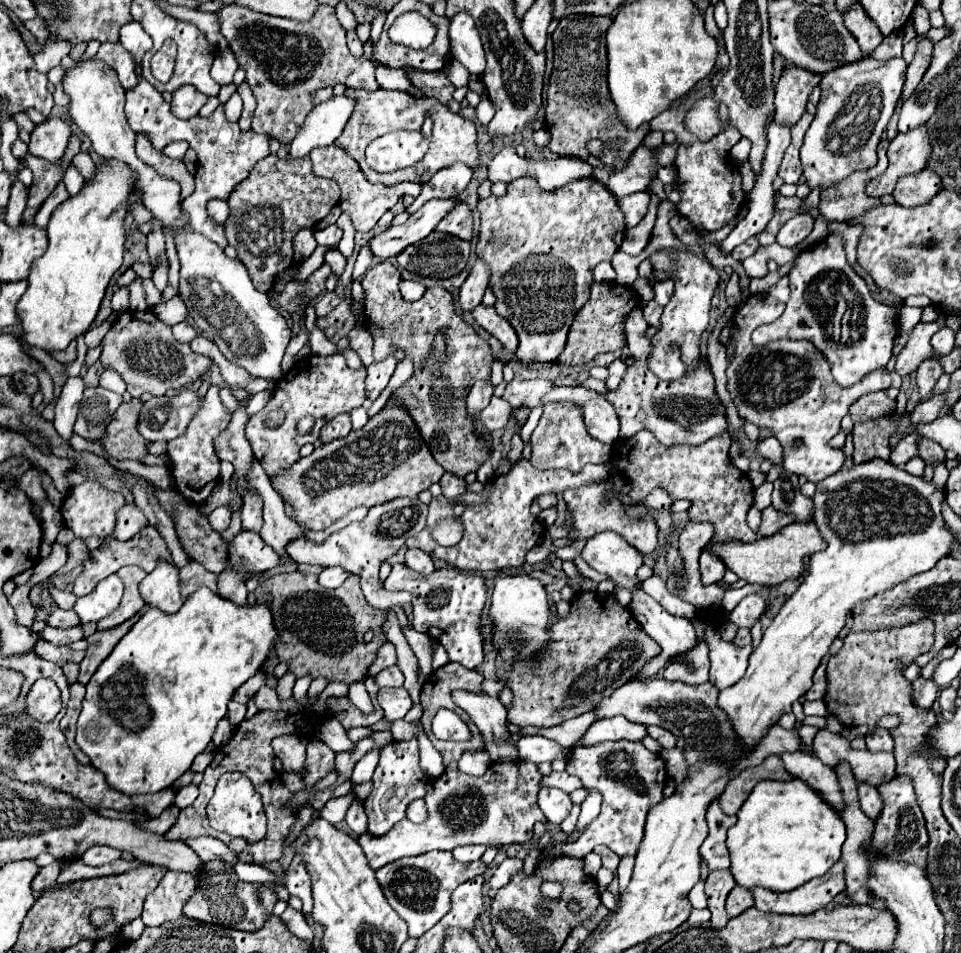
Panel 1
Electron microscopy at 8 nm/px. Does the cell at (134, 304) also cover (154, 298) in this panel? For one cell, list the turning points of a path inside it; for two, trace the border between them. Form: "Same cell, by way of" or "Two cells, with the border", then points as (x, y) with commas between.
Two cells, with the border (136, 279), (142, 282), (143, 290), (145, 291), (145, 300), (149, 308)

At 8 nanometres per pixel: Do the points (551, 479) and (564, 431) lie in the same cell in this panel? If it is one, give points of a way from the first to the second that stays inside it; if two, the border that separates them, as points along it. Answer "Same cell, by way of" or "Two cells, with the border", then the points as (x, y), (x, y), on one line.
Two cells, with the border (529, 458), (531, 464), (543, 470), (565, 469), (574, 473), (580, 472), (587, 464), (606, 464)

